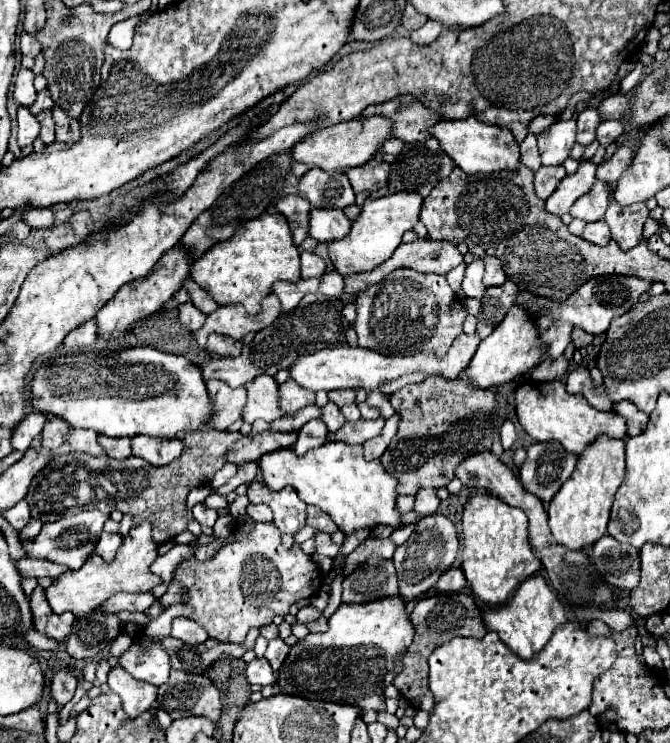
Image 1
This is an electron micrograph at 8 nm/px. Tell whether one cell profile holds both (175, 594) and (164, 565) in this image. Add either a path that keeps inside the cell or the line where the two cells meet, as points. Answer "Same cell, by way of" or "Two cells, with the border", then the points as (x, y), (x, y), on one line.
Two cells, with the border (159, 600), (169, 589), (169, 584), (173, 582)

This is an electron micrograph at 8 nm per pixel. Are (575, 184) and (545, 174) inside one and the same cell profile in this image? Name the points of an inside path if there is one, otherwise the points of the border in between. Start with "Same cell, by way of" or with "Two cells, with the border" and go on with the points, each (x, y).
Two cells, with the border (545, 201), (547, 200), (547, 198), (549, 198), (549, 196), (551, 196), (551, 194), (553, 194), (553, 192), (555, 192), (557, 186), (568, 175)

